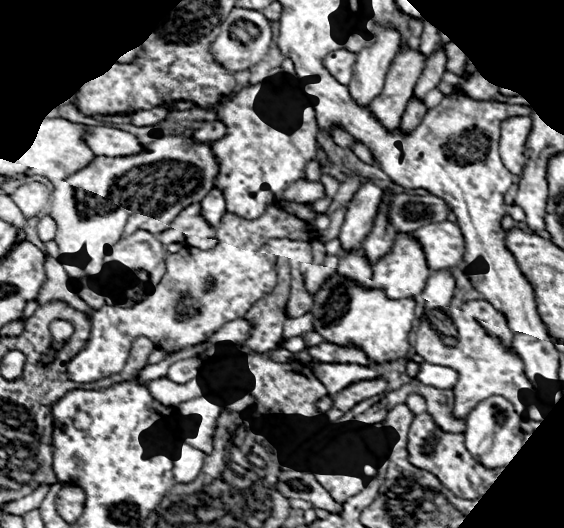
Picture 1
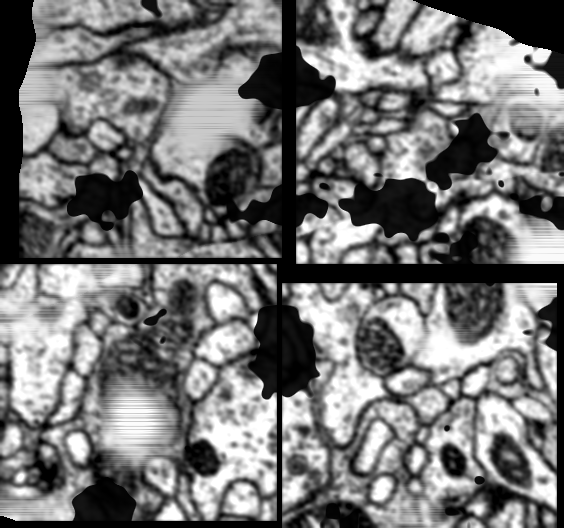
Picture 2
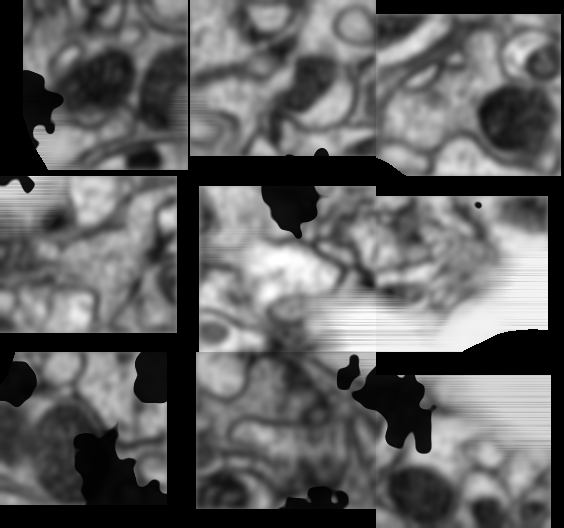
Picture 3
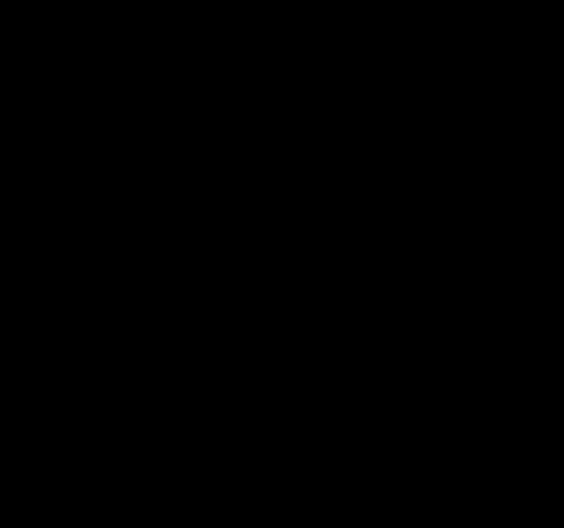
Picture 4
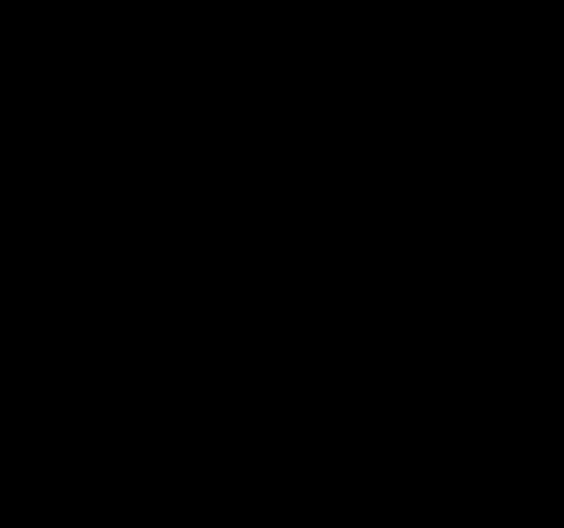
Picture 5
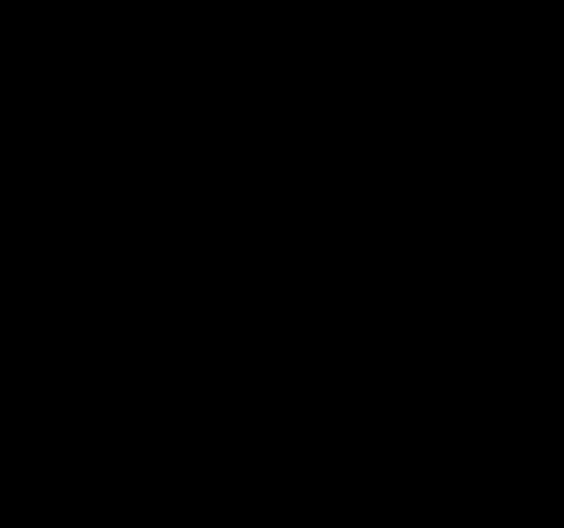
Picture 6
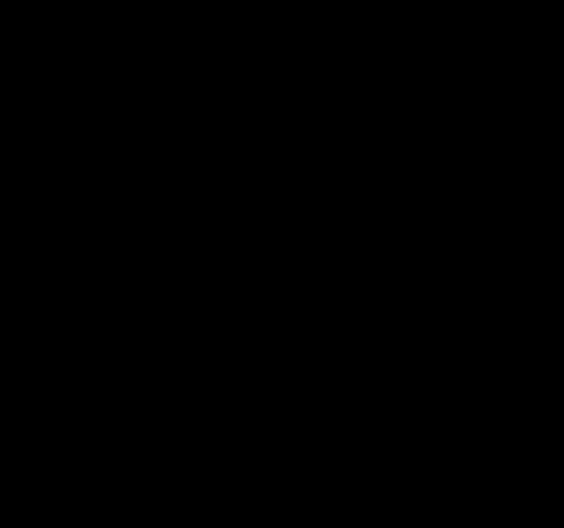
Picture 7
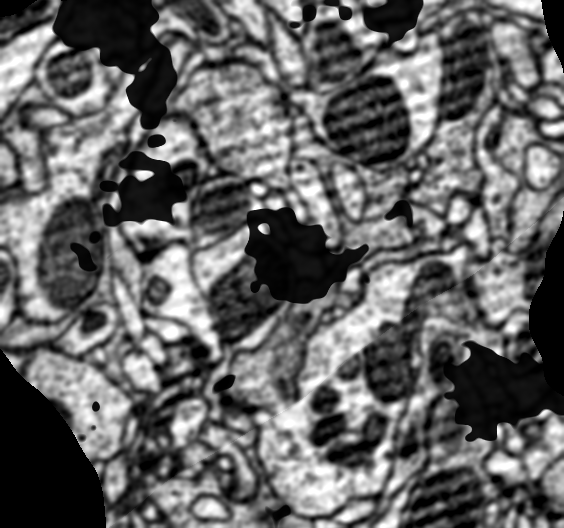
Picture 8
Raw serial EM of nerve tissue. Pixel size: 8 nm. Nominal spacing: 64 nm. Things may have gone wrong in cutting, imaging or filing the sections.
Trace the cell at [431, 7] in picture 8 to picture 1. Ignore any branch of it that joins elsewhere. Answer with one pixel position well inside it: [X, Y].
[444, 244]

